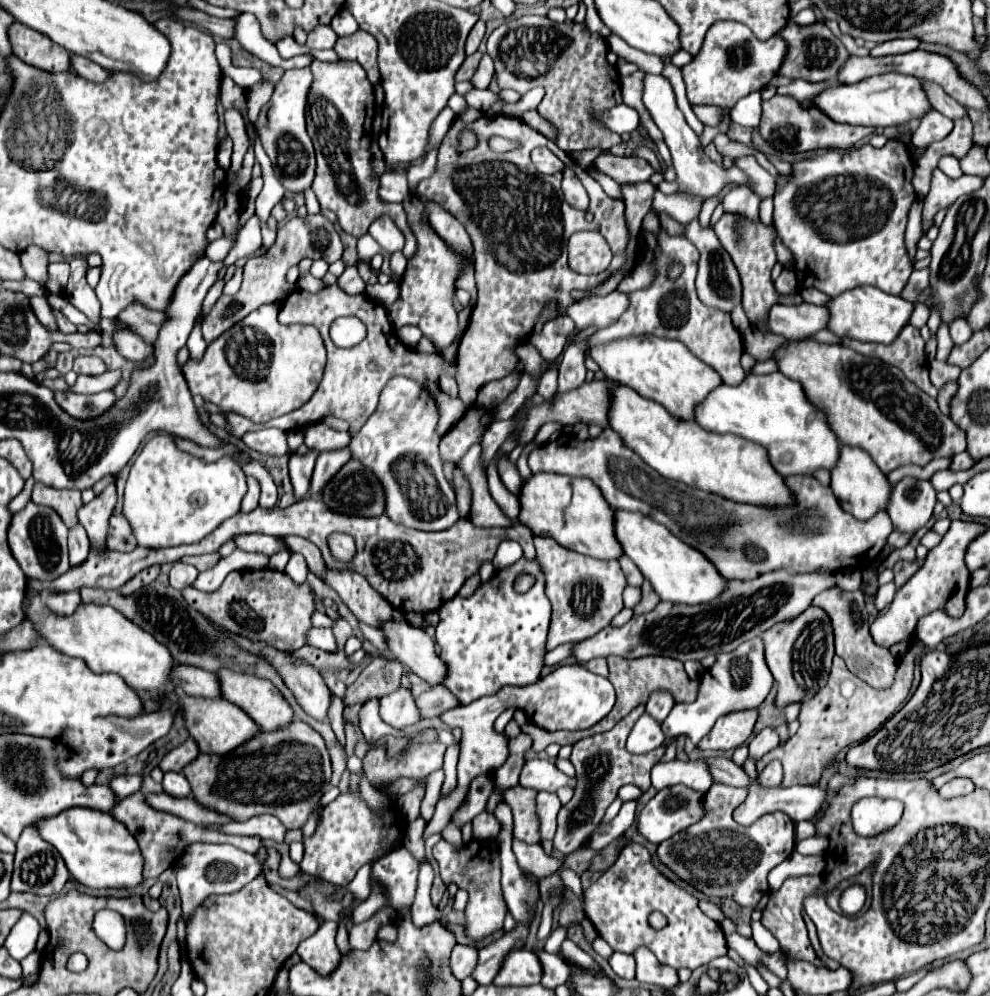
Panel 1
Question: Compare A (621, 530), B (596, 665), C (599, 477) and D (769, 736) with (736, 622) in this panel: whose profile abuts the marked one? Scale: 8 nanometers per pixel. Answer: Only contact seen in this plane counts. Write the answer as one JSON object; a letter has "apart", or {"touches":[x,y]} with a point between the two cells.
{"A":{"touches":[697,604]},"B":{"touches":[594,658]},"C":{"touches":[771,571]},"D":"apart"}

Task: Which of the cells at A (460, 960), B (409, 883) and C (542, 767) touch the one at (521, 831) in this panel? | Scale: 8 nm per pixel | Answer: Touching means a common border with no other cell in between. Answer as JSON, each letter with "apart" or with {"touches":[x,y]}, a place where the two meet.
{"A":"apart","B":"apart","C":{"touches":[528,787]}}

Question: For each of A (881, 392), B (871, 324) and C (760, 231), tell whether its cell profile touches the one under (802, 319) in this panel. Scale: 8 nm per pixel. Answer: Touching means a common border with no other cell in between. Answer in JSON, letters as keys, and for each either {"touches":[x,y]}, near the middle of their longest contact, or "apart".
{"A":{"touches":[798,340]},"B":{"touches":[829,314]},"C":{"touches":[779,303]}}

